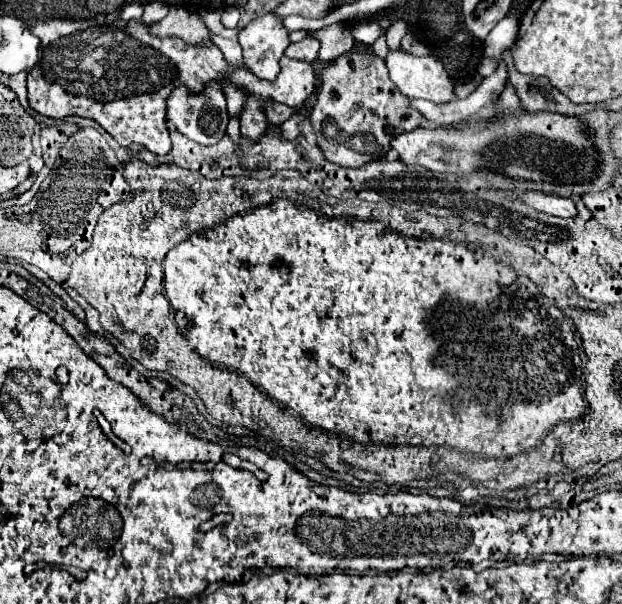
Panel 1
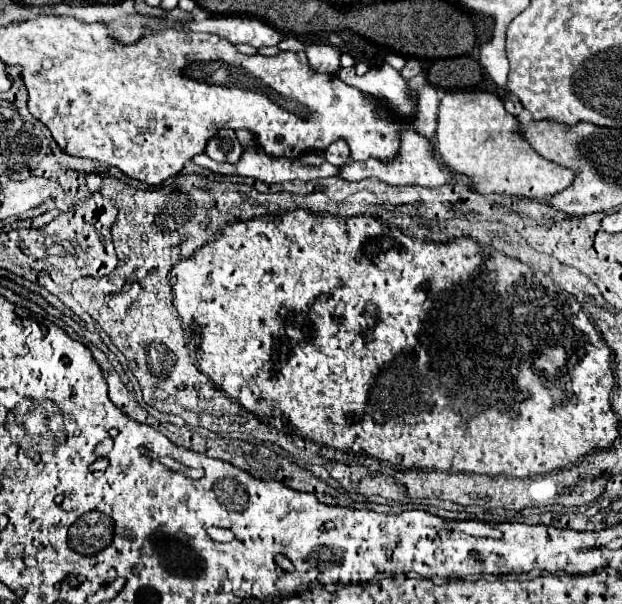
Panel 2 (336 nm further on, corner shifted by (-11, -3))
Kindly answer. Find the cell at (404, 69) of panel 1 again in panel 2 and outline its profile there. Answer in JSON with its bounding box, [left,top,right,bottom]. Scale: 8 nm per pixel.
[437,90,577,202]

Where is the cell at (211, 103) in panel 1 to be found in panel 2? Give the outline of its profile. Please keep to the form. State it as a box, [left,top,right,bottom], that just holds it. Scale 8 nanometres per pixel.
[205,130,243,164]

